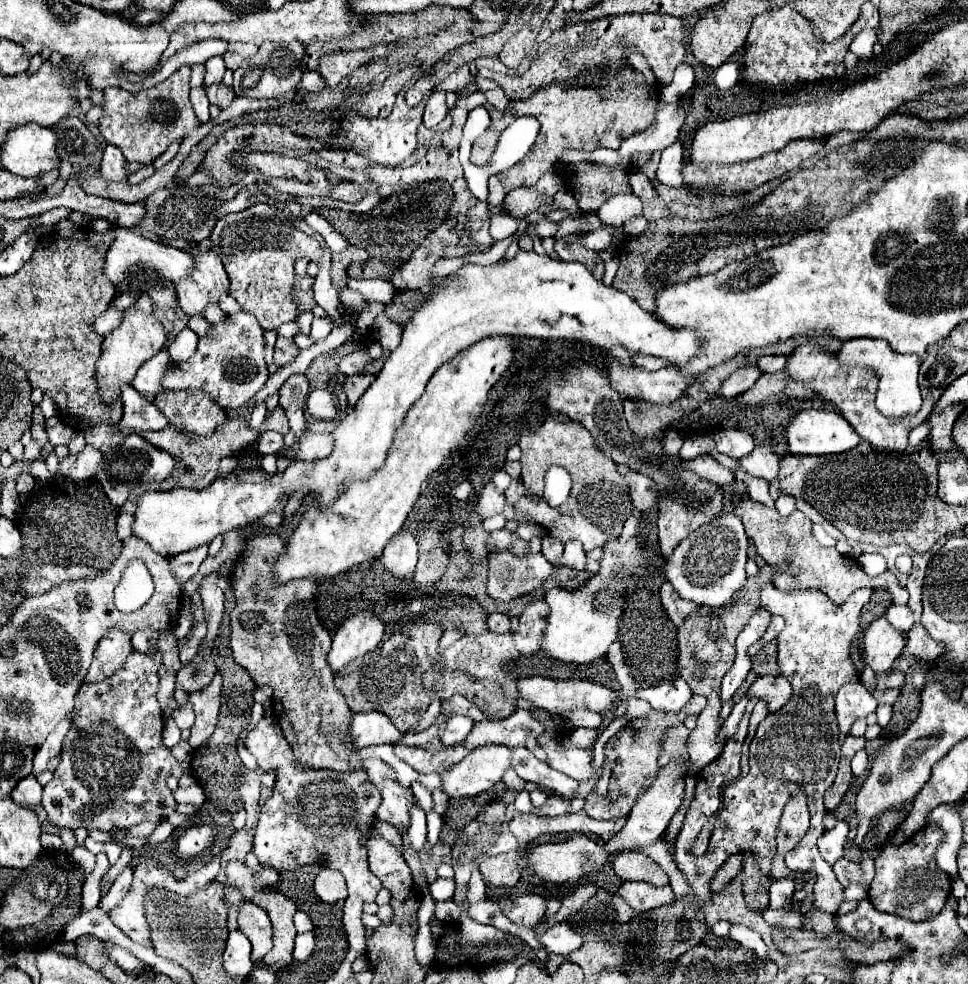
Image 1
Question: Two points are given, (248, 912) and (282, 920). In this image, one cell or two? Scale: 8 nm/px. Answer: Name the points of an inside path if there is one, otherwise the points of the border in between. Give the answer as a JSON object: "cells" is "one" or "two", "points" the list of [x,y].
{"cells":"two","points":[[252,901],[253,904],[257,904],[257,906],[264,908],[269,913],[269,916]]}

